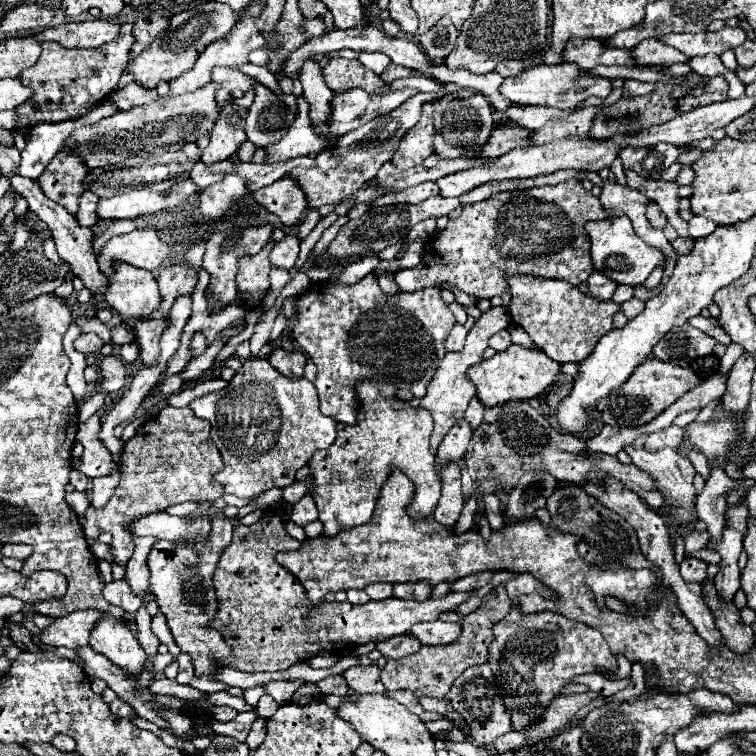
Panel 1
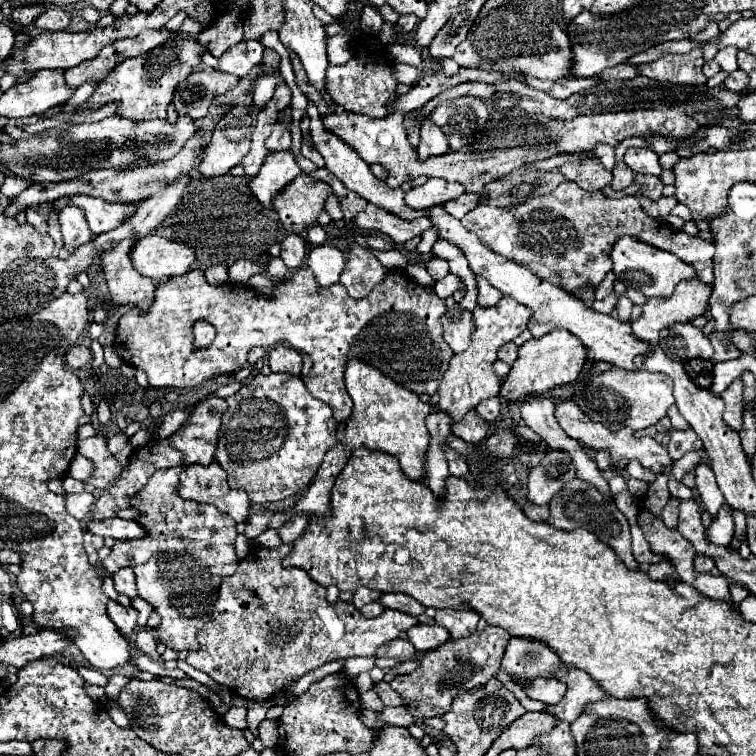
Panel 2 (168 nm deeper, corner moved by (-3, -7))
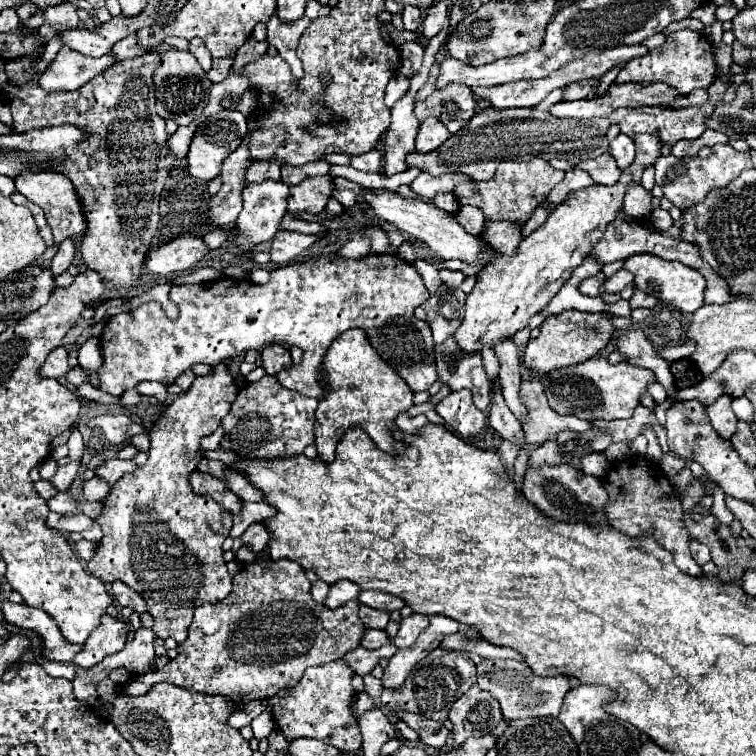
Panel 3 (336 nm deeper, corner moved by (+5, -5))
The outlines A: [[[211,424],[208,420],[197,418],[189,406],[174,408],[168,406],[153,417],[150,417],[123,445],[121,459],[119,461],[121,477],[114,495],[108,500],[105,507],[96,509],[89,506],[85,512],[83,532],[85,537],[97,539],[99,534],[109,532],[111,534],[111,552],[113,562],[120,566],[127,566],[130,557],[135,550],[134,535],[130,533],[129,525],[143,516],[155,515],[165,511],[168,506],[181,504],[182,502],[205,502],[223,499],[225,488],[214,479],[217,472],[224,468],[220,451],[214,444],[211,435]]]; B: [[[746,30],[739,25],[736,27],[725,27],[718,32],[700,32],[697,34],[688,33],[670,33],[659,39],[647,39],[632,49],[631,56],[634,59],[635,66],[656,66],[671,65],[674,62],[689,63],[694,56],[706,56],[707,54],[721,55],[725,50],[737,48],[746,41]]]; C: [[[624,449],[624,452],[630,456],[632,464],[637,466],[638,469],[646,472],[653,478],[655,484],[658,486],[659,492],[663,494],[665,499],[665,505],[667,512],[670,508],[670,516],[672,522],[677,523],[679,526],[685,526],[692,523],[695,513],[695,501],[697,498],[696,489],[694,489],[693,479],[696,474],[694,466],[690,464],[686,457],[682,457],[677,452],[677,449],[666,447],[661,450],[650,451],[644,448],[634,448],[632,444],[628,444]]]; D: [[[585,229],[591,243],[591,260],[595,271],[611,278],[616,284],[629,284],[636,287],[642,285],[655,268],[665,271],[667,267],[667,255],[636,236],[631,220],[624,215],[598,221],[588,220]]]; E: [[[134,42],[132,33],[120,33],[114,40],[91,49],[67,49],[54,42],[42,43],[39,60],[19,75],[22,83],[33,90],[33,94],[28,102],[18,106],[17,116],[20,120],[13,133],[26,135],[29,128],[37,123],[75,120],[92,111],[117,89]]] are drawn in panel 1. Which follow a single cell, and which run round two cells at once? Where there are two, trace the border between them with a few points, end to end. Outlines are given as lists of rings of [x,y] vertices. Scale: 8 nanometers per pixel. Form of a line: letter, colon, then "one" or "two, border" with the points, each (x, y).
A: one
B: two, border (659, 39), (660, 42), (675, 47), (690, 58)
C: one
D: one
E: one

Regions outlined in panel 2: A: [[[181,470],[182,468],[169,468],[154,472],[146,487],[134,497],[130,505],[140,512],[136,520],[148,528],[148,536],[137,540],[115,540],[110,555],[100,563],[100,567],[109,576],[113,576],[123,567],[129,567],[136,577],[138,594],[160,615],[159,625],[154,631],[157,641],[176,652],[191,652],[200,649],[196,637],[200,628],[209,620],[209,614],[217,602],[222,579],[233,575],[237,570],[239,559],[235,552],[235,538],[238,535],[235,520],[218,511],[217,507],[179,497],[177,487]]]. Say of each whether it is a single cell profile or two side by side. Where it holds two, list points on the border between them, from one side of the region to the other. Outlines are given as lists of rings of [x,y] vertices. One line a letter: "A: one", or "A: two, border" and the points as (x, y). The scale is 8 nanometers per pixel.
A: one

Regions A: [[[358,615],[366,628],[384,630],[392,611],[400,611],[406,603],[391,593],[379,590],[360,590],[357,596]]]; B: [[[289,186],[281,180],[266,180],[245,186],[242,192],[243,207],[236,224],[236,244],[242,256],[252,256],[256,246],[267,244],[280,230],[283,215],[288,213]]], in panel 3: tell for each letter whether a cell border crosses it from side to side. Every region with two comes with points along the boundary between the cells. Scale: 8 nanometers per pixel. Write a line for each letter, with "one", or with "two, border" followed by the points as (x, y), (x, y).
A: two, border (359, 605), (365, 604), (371, 608), (386, 610), (389, 613)
B: one

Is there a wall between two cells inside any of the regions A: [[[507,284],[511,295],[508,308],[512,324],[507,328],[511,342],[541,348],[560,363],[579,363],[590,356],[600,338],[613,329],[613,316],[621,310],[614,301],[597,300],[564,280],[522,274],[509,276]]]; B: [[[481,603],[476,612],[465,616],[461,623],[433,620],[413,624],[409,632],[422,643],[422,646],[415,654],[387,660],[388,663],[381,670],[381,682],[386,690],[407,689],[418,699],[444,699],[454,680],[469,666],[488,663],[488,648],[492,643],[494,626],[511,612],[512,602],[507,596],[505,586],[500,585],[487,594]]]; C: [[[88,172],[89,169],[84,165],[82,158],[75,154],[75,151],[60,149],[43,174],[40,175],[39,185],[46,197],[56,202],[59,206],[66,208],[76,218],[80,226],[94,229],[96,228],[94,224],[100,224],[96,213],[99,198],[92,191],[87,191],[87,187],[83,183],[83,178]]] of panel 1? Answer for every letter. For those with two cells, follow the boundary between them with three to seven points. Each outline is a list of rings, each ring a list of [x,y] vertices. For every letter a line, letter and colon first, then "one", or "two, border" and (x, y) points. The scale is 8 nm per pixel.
A: two, border (512, 324), (519, 325), (527, 333), (535, 346)
B: two, border (461, 623), (459, 634), (453, 642), (448, 644), (422, 645)
C: two, border (86, 191), (79, 198), (75, 216)

